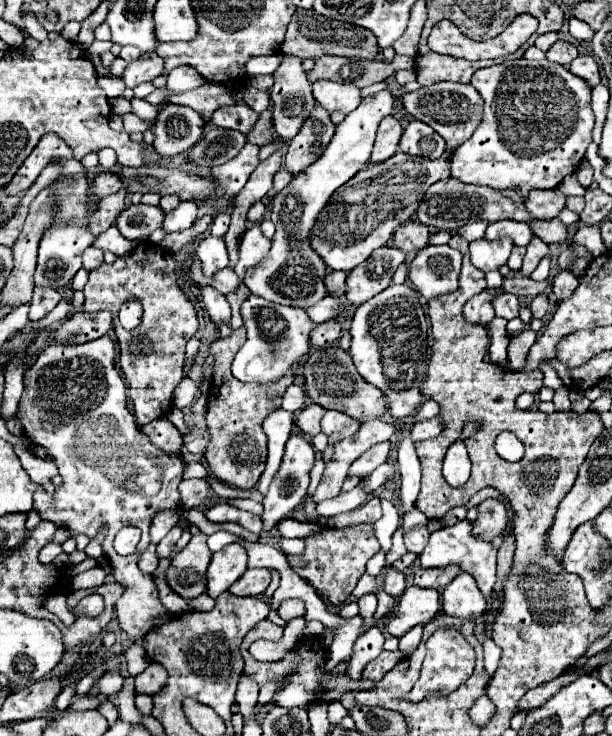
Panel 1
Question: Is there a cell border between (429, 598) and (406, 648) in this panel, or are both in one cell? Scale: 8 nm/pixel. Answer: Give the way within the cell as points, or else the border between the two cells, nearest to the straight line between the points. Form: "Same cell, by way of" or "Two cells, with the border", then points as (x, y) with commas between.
Two cells, with the border (399, 638), (402, 637), (402, 635), (405, 635), (408, 631), (410, 631), (410, 629), (413, 629), (418, 625), (423, 626)

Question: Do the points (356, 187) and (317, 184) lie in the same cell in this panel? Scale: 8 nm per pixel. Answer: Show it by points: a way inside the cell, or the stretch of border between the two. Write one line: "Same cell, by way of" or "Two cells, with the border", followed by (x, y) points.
Two cells, with the border (315, 224), (318, 215), (328, 204), (331, 196), (339, 188), (342, 188), (344, 183), (352, 179), (356, 173), (368, 168), (370, 163)

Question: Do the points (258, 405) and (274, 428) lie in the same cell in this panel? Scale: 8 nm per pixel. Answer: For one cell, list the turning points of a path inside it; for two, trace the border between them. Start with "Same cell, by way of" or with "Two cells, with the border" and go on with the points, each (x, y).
Two cells, with the border (254, 489), (262, 473), (265, 471), (265, 462), (268, 458), (267, 435), (263, 430), (263, 422), (270, 413), (281, 408)

